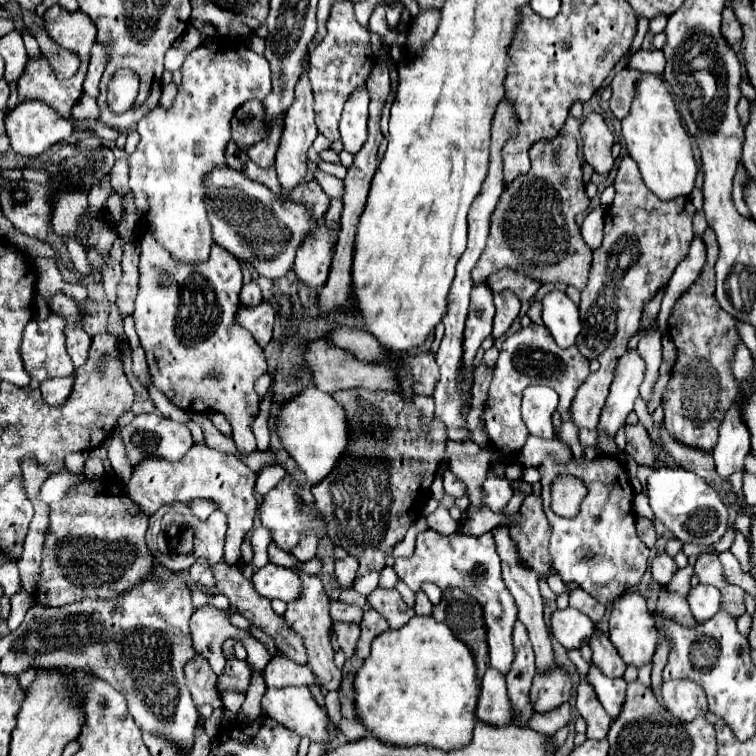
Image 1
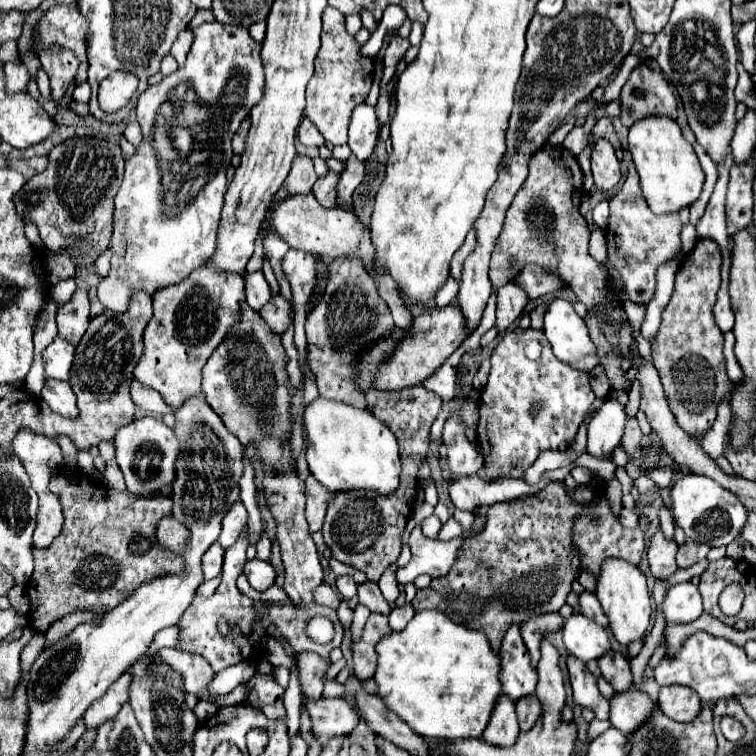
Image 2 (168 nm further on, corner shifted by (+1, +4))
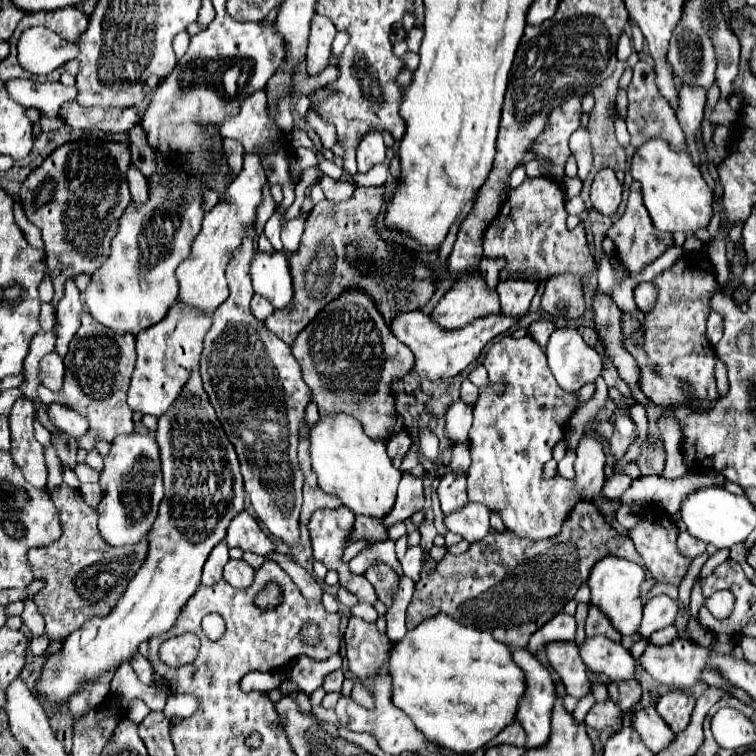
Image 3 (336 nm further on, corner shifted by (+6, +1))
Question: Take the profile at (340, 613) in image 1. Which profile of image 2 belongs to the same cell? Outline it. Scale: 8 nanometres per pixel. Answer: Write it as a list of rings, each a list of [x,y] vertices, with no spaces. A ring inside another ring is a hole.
[[[325,582],[315,590],[315,602],[317,604],[323,604],[323,606],[329,606],[329,608],[333,608],[333,610],[337,610],[339,608],[339,604],[341,604],[341,596],[331,588],[331,586],[327,586]]]

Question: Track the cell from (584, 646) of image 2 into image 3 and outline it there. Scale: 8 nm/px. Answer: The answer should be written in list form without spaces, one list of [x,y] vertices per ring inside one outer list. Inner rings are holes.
[[[602,635],[586,637],[584,645],[580,647],[580,657],[590,671],[604,673],[612,681],[636,679],[636,661],[632,653],[624,645]]]

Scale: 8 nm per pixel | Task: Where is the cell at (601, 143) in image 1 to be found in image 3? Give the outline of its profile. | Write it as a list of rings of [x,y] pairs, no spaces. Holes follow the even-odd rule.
[[[612,169],[596,173],[592,183],[592,207],[602,215],[614,215],[622,201],[622,185]]]

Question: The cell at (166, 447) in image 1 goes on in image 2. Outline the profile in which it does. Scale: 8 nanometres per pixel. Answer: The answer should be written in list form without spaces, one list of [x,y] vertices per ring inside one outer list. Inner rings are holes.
[[[155,416],[137,418],[135,422],[119,428],[115,434],[117,448],[117,464],[125,476],[127,492],[137,496],[155,494],[161,486],[171,484],[175,478],[175,458],[179,456],[179,440],[175,432],[165,426]]]

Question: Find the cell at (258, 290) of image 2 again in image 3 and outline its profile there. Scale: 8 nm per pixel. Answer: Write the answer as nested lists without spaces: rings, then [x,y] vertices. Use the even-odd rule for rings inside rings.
[[[254,295],[254,299],[252,299],[252,313],[254,313],[256,319],[264,321],[268,315],[272,315],[272,311],[274,311],[274,307],[270,305],[270,301],[262,299],[260,295]]]

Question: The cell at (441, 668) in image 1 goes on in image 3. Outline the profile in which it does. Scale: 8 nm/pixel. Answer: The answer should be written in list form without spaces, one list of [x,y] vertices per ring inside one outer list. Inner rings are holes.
[[[444,613],[422,621],[394,645],[390,651],[390,675],[394,705],[416,723],[428,741],[440,743],[440,747],[454,753],[474,753],[494,739],[506,725],[514,723],[518,705],[526,691],[524,671],[514,663],[510,647],[496,641],[490,631],[460,625]]]

